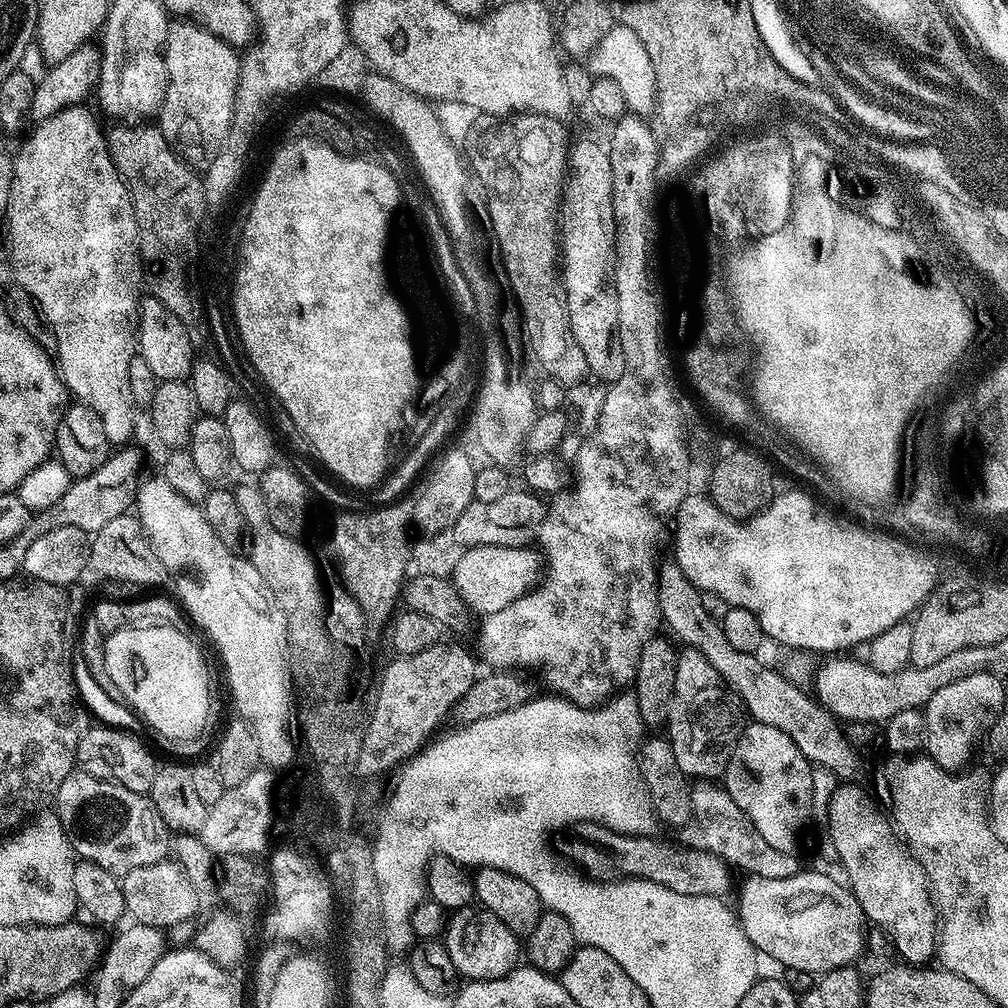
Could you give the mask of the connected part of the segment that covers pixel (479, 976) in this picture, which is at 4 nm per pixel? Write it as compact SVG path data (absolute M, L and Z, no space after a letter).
M479 906L457 908L447 917L446 931L442 936L457 973L469 981L493 980L510 974L522 960L521 941L498 917Z

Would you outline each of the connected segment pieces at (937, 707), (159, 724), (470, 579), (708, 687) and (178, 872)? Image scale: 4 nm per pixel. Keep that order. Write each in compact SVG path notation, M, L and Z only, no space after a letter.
M970 674L970 678L962 678L959 682L950 682L950 686L942 686L934 698L925 704L922 711L926 718L926 734L928 742L926 755L947 772L959 773L967 769L972 760L972 751L979 746L991 732L998 714L1002 710L1002 702L1006 699L1005 681L998 676Z
M167 624L166 626L146 626L145 628L131 628L130 630L118 630L110 632L104 638L105 673L110 676L114 686L120 691L123 702L129 704L154 731L168 740L192 740L208 724L208 711L212 708L212 692L208 689L208 668L200 657L198 649L192 645L192 640L184 632L179 632L179 627Z
M478 546L462 554L454 573L454 583L472 612L485 617L506 610L506 606L532 592L541 583L540 562L542 564L541 553L532 546Z
M685 647L679 653L674 682L674 698L670 702L670 710L666 721L666 735L674 746L674 758L678 758L678 766L684 775L700 782L716 782L723 777L728 768L728 760L732 757L732 749L744 732L746 709L740 703L740 697L724 683L724 679L706 662L706 658L693 648Z
M171 859L159 860L150 866L138 866L138 870L130 870L120 880L125 913L135 923L145 924L171 930L184 924L196 912L198 897L194 886L186 882L186 874Z

